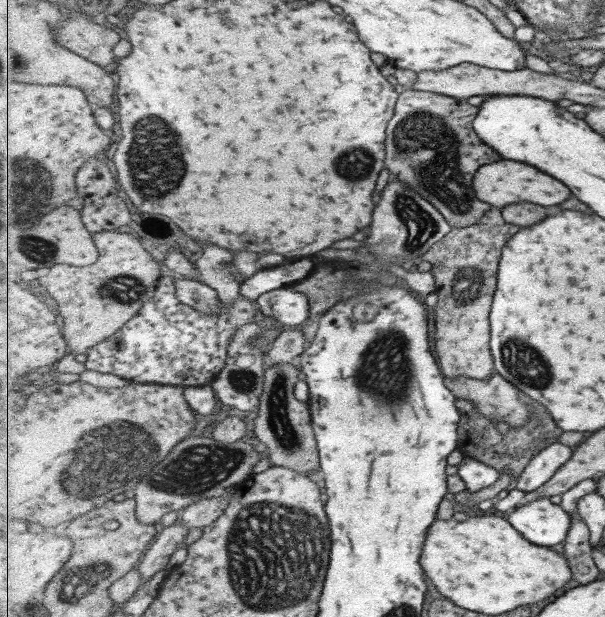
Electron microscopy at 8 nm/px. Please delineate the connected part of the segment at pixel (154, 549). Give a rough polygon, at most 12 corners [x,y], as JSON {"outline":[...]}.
{"outline":[[177,520],[163,529],[137,566],[142,584],[169,568],[187,546],[188,529]]}

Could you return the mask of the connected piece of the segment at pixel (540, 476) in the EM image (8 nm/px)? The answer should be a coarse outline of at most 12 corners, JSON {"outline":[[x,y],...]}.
{"outline":[[545,447],[531,460],[515,489],[541,488],[573,457],[575,447]]}

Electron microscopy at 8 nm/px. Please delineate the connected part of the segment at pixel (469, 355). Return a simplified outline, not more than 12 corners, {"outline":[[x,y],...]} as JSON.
{"outline":[[493,207],[422,257],[451,379],[495,375],[489,312],[519,230]]}

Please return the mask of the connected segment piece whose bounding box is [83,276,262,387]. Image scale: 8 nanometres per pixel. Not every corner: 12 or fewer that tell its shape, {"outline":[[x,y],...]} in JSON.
{"outline":[[171,276],[89,370],[139,384],[211,385],[257,303],[201,313]]}

